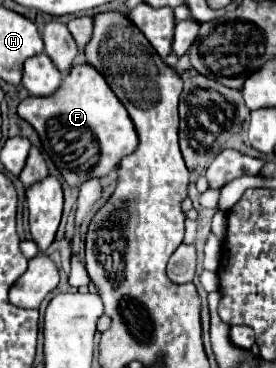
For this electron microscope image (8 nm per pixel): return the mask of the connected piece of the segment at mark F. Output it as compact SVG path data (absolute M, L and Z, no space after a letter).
M88 63L74 65L56 93L24 99L18 105L18 115L38 131L44 151L72 187L82 185L86 179L108 175L116 169L118 161L134 153L138 145L136 129L124 105L112 93L104 77Z

